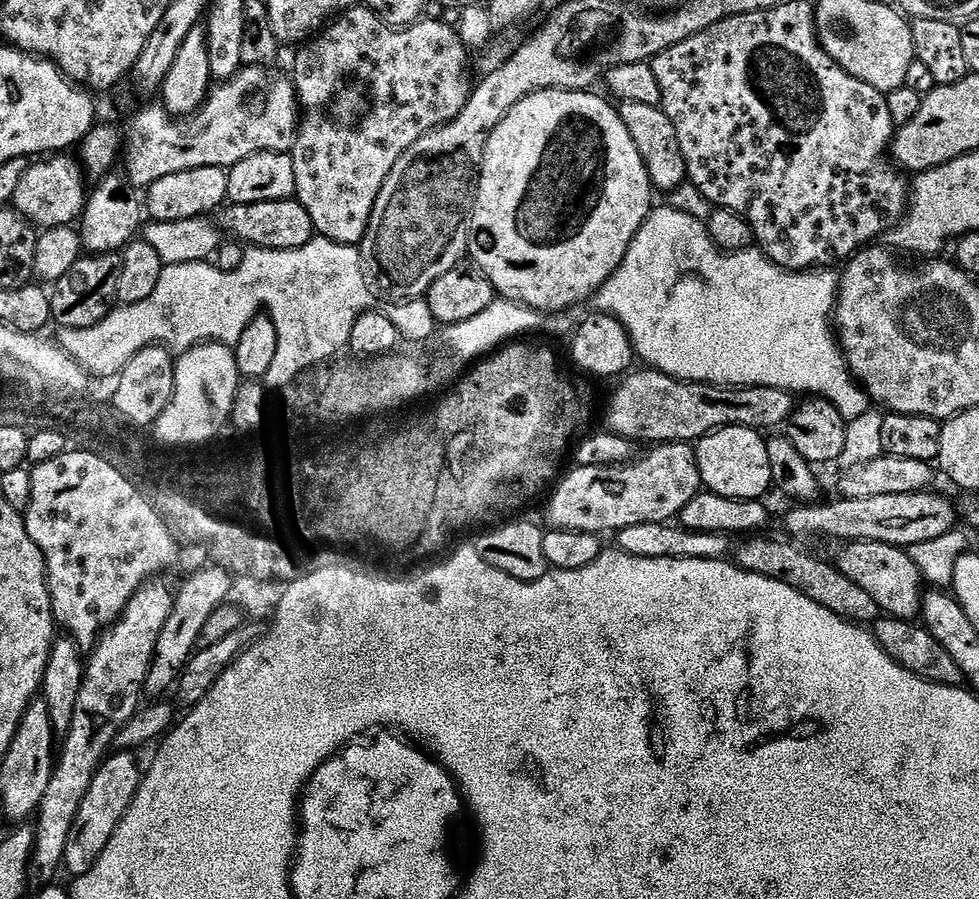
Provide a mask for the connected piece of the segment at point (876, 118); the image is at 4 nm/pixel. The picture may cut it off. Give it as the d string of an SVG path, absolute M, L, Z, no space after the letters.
M780 4L777 8L768 6L758 12L748 12L745 16L728 16L712 28L686 38L686 42L678 42L678 46L667 48L650 62L662 90L663 110L676 127L684 160L688 163L691 183L694 182L700 187L701 194L712 206L743 216L752 227L753 237L758 241L764 255L779 268L795 273L824 270L832 266L828 264L836 264L839 260L844 262L855 256L865 246L876 242L883 224L896 226L901 223L910 200L909 193L904 193L903 178L892 172L884 172L884 164L880 161L884 151L887 148L889 151L894 140L894 117L887 95L862 82L857 76L852 76L845 68L841 68L829 53L828 56L824 53L824 48L816 37L816 20L818 21L817 13L813 5L811 8L808 4Z

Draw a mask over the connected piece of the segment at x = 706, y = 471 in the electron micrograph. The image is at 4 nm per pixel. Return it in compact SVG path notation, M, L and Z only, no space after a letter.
M719 428L717 432L711 432L708 436L702 437L700 441L695 445L696 449L696 461L700 467L700 476L702 484L707 491L717 492L719 496L725 496L726 498L734 498L735 500L760 500L764 498L764 495L768 492L768 487L771 486L772 480L774 484L774 469L772 466L772 459L768 453L768 440L765 439L757 429L754 428Z

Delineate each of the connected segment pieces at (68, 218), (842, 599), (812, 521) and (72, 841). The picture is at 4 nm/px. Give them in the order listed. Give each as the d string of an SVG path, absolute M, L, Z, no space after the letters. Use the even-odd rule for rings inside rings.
M56 154L36 163L24 173L24 178L18 186L14 197L15 211L21 212L40 230L57 228L63 224L75 225L84 215L84 206L89 197L89 193L84 192L86 172L81 161L71 160L68 154Z
M760 538L749 539L752 540L749 544L744 544L737 550L734 560L739 567L771 580L781 580L786 586L798 590L798 594L810 598L810 602L818 602L818 606L857 625L868 626L880 619L882 613L874 598L870 598L870 594L866 594L862 586L850 582L850 578L846 578L846 574L842 574L835 563L815 560L810 553L803 552L792 544L783 544L780 540L756 539Z
M924 492L882 494L878 497L862 497L860 499L839 498L834 504L828 504L822 508L808 508L812 506L796 506L788 516L788 528L796 536L816 536L821 532L824 536L834 536L838 540L850 540L849 542L882 542L883 544L895 544L905 550L912 545L928 543L938 539L949 531L950 525L940 516L928 512L924 516Z
M113 751L94 774L94 782L90 782L90 790L86 790L86 798L82 798L78 818L74 818L74 830L70 830L66 842L63 867L66 872L68 868L69 877L86 875L94 862L102 858L114 830L118 830L126 810L130 810L142 779L142 767L132 756L135 755L131 751Z

